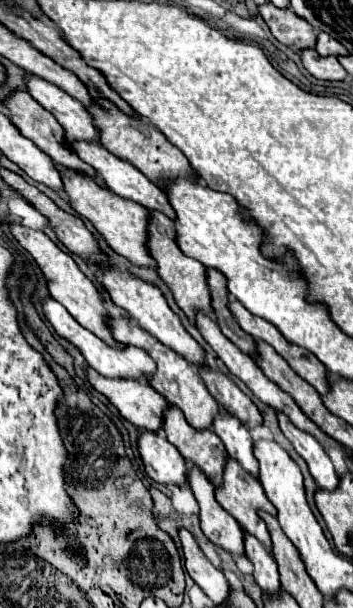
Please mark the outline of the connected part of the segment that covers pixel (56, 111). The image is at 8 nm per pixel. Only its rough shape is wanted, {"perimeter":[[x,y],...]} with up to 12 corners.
{"perimeter":[[32,73],[28,93],[62,125],[66,141],[96,141],[92,117],[78,99]]}

